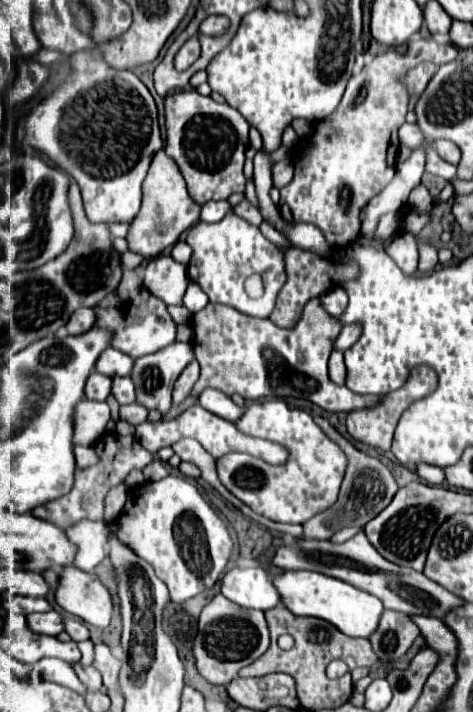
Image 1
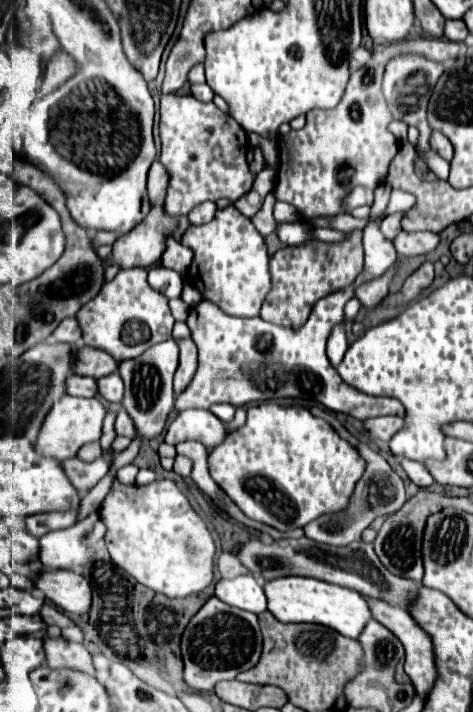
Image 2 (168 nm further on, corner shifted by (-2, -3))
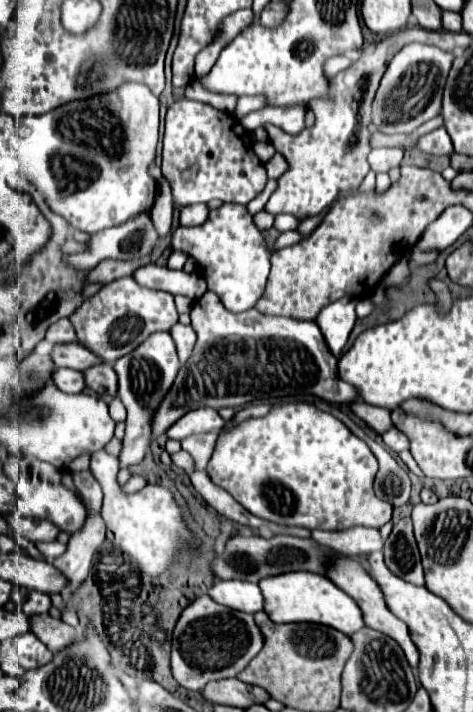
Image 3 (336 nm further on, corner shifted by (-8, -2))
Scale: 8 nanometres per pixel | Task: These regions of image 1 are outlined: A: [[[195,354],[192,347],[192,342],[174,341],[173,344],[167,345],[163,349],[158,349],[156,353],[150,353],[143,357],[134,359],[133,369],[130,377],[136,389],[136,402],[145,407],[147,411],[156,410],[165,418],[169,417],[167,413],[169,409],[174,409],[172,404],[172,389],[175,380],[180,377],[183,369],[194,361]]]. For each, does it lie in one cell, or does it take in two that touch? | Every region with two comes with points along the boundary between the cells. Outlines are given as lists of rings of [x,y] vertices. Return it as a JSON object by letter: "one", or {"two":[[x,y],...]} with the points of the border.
{"A":"one"}

